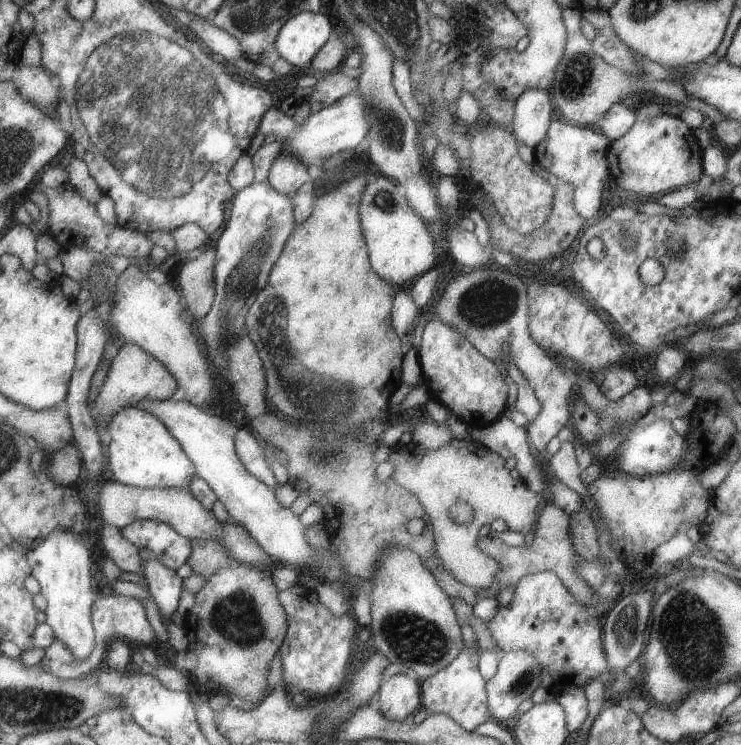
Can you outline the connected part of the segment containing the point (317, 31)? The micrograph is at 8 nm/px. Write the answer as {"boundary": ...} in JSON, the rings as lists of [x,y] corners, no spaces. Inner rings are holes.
{"boundary":[[[301,12],[285,24],[277,45],[290,62],[308,68],[336,32],[332,18],[325,12]]]}

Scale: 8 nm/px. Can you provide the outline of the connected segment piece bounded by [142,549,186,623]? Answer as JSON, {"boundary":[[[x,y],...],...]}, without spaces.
{"boundary":[[[142,550],[152,596],[156,597],[164,620],[173,623],[174,614],[181,610],[182,597],[186,589],[184,579],[178,571],[165,565],[154,551]]]}

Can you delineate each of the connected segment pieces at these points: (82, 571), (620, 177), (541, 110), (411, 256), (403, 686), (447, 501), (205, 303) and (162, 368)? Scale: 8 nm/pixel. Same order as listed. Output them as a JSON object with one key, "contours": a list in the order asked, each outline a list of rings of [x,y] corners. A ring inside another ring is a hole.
{"contours":[[[[57,531],[28,556],[33,564],[34,575],[43,586],[41,594],[46,598],[48,607],[47,623],[54,627],[57,640],[66,643],[76,658],[88,660],[97,650],[98,636],[94,614],[94,560],[92,552],[84,546],[79,533]]],[[[661,114],[634,126],[608,147],[607,161],[611,177],[619,188],[641,198],[659,196],[673,189],[695,185],[702,178],[703,148],[686,122],[679,116]]],[[[540,87],[527,88],[515,100],[515,115],[510,131],[520,143],[535,146],[546,136],[552,120],[552,100],[547,90]]],[[[382,176],[366,188],[361,200],[361,224],[364,228],[369,259],[378,276],[390,284],[408,288],[420,275],[434,266],[437,244],[427,222],[412,210],[397,182]]],[[[412,674],[393,675],[382,684],[375,702],[388,720],[410,720],[422,708],[420,680]]],[[[452,439],[440,448],[430,449],[412,443],[392,448],[389,460],[395,466],[392,478],[408,489],[422,503],[433,526],[437,555],[446,570],[462,584],[485,589],[489,587],[497,572],[499,562],[484,554],[477,545],[478,531],[484,524],[496,519],[503,520],[507,528],[528,537],[535,528],[540,510],[547,503],[543,495],[530,490],[525,482],[514,479],[507,469],[507,461],[486,446],[473,442]],[[466,503],[473,510],[470,522],[460,524],[450,514],[450,507]]],[[[209,247],[181,270],[181,287],[195,322],[201,323],[213,311],[217,299],[217,247]]],[[[126,342],[115,355],[102,394],[93,409],[97,420],[104,421],[104,416],[108,416],[114,410],[118,412],[124,407],[140,406],[141,402],[146,399],[168,400],[180,390],[181,382],[178,377],[142,345]]]]}

